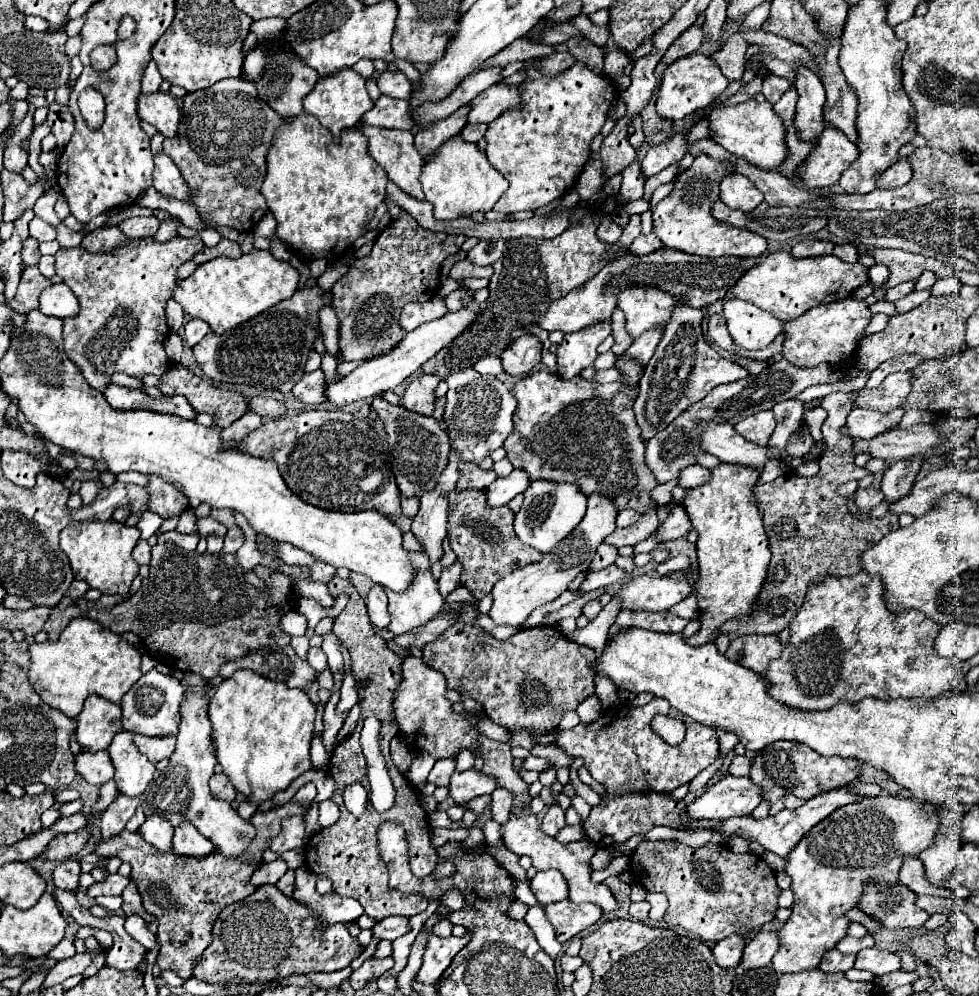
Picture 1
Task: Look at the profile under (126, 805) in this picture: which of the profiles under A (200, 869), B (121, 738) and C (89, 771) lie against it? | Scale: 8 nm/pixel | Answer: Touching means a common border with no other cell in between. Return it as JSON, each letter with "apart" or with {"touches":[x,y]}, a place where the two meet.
{"A":{"touches":[112,835]},"B":{"touches":[127,795]},"C":"apart"}

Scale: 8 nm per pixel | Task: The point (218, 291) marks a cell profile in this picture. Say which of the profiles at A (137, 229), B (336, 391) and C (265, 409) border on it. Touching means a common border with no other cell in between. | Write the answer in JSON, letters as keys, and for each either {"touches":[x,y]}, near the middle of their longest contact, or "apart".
{"A":"apart","B":"apart","C":"apart"}

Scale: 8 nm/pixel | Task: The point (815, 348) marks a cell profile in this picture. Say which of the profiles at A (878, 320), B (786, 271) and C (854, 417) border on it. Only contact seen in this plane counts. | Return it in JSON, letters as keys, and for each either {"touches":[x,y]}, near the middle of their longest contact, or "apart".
{"A":{"touches":[867,324]},"B":{"touches":[815,306]},"C":"apart"}

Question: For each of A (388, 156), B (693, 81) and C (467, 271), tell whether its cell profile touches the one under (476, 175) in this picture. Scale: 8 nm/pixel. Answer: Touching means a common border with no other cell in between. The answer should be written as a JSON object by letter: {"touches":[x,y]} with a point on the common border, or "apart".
{"A":{"touches":[420,181]},"B":"apart","C":"apart"}

